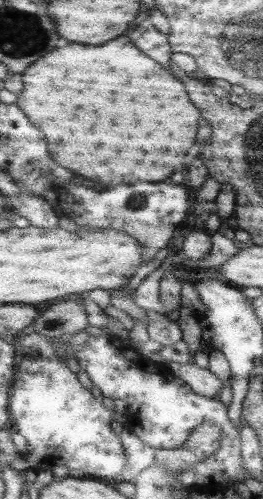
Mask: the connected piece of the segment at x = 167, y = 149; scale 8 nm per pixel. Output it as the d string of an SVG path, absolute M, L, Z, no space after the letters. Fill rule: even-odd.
M117 36L114 40L108 40L102 46L84 46L84 44L66 44L60 50L50 50L48 54L40 56L36 62L32 62L24 72L22 72L21 81L22 92L16 95L16 106L24 112L24 116L34 124L34 128L38 128L44 134L46 140L46 148L52 156L52 160L86 178L92 180L96 184L104 184L104 186L116 186L116 184L134 184L134 182L160 182L164 178L168 178L172 172L182 168L182 158L186 154L186 150L194 144L194 134L198 128L198 118L200 112L198 108L194 108L194 104L188 100L184 86L180 80L176 80L166 68L162 68L160 64L156 64L154 60L150 60L148 56L144 56L138 48L134 48L124 36Z

